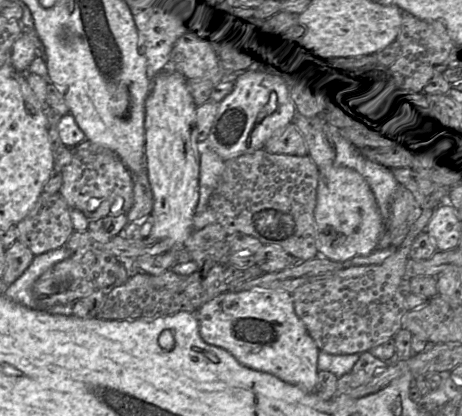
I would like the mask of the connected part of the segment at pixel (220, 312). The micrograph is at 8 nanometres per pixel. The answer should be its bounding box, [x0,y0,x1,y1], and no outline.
[194,287,320,392]

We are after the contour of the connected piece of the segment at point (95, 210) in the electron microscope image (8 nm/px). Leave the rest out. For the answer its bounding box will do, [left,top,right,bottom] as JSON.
[54,139,134,221]

